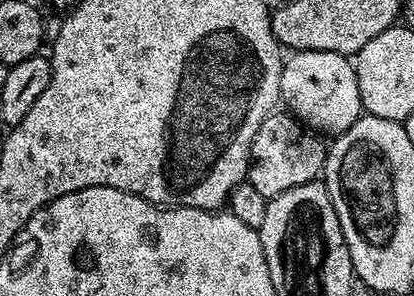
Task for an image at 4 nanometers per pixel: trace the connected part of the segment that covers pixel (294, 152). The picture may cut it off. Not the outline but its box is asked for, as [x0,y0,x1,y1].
[247,110,326,198]

